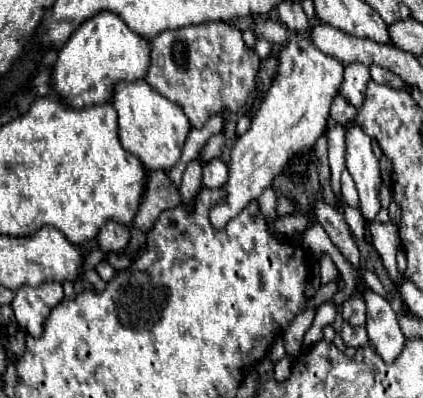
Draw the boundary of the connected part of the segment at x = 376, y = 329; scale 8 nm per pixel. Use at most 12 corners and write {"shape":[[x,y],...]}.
{"shape":[[365,288],[367,334],[389,364],[407,338],[395,310],[381,294]]}

